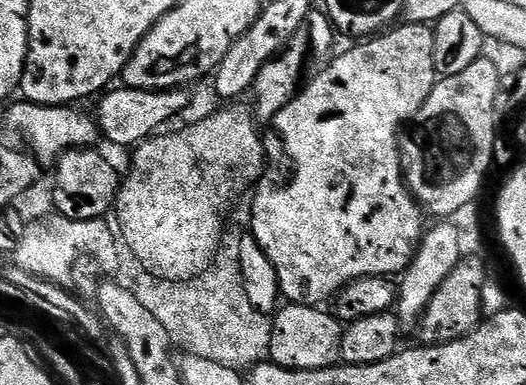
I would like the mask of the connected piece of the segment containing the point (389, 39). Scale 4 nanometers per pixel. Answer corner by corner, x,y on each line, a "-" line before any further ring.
401,23
372,39
362,40
354,49
349,49
346,53
338,52
333,60
325,66
321,73
314,75
308,85
298,93
283,111
271,123
272,128
279,136
285,137
285,145
289,149
289,158
294,167
291,171
283,175
267,175
262,172
256,178
255,186
257,190
253,193
253,226
251,232
259,243
259,247
266,253
267,259
274,265
275,274
278,276
278,287
280,296
286,302
295,305
316,305
324,306
326,302
337,296
344,285
351,283
355,279
363,279
367,275
379,275
380,277
393,277
401,275
412,263
413,257
420,247
421,238
427,230
426,214
423,212
417,200
405,186
405,175
403,172
403,162
401,160
401,128
405,121
412,122
418,111
423,107
427,95
431,95
433,86
437,84
439,78
435,71
435,39
433,31
429,25
414,25
412,23

